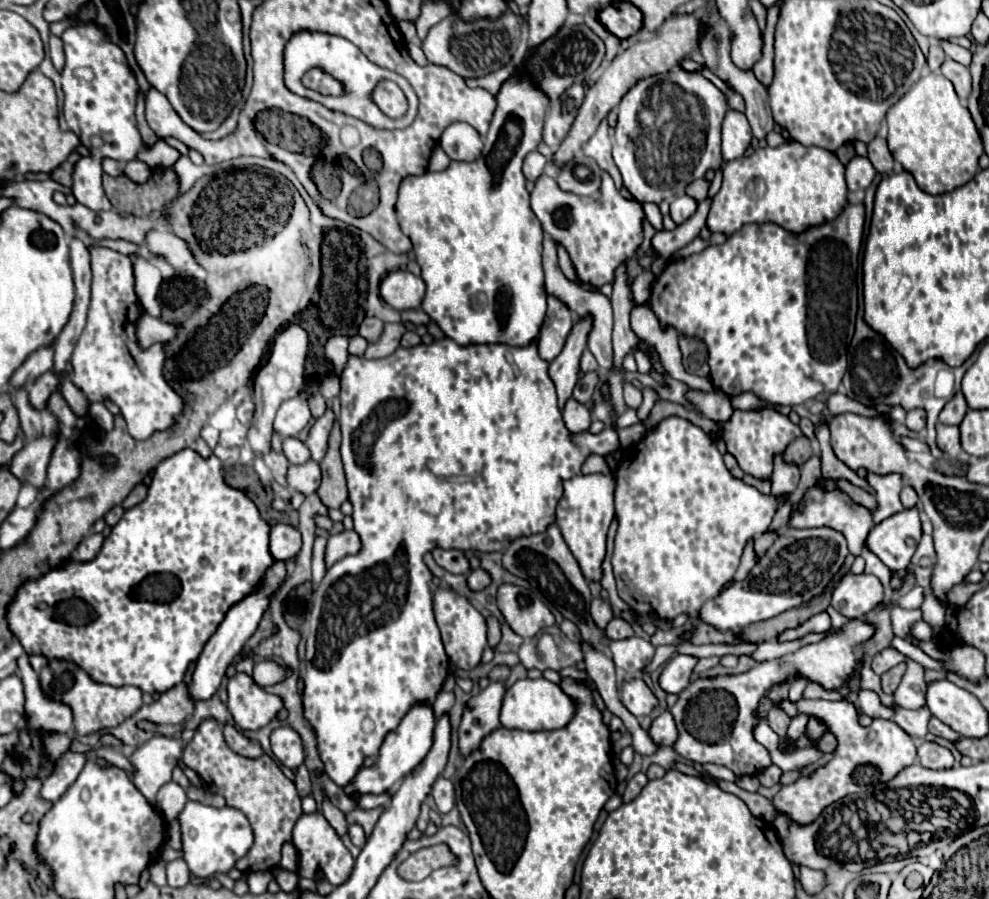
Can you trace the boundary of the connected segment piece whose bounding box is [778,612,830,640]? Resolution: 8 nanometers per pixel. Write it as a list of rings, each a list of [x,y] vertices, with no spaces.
[[[822,612],[822,614],[812,616],[808,622],[800,624],[798,628],[782,632],[782,634],[778,636],[778,640],[794,640],[794,638],[800,638],[800,636],[804,636],[804,634],[808,634],[808,632],[824,632],[824,630],[828,630],[828,628],[830,628],[830,618],[828,618],[826,612]]]

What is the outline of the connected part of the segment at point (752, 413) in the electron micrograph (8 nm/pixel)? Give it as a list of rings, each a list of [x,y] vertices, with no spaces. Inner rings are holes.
[[[762,408],[762,410],[734,410],[734,414],[728,418],[728,424],[722,424],[722,438],[726,442],[728,452],[736,458],[738,466],[758,478],[758,480],[770,480],[774,470],[774,456],[784,456],[788,444],[802,436],[802,430],[798,424],[794,424],[788,416],[780,414],[774,408]]]

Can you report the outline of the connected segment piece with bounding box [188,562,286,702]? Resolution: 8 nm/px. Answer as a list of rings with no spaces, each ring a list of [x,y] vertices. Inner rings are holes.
[[[276,562],[272,568],[268,568],[264,584],[254,594],[250,594],[248,598],[244,598],[242,602],[238,602],[238,604],[234,604],[230,608],[230,612],[226,614],[224,622],[218,626],[214,636],[206,642],[200,658],[196,660],[196,670],[192,674],[192,682],[188,684],[188,696],[192,696],[192,700],[196,700],[196,702],[198,700],[210,700],[218,692],[218,686],[220,686],[220,682],[222,682],[222,678],[226,674],[226,668],[230,666],[232,658],[242,650],[244,642],[254,634],[264,610],[268,608],[268,598],[282,584],[284,574],[286,574],[284,562]]]

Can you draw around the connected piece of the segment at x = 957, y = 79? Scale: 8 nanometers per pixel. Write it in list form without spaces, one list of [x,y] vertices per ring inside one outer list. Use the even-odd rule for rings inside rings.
[[[946,58],[946,62],[942,64],[942,74],[954,84],[958,98],[962,100],[962,104],[966,104],[970,90],[972,90],[972,76],[970,76],[968,68],[954,62],[952,58]]]

